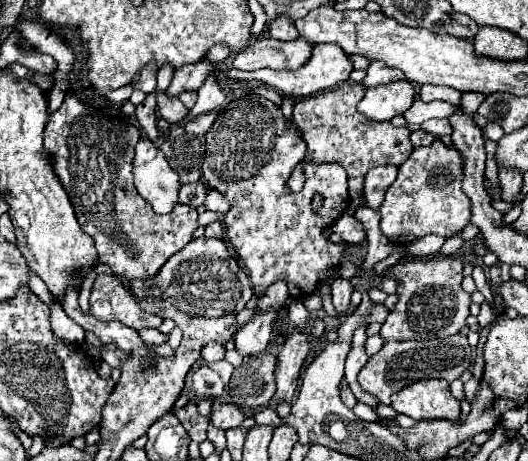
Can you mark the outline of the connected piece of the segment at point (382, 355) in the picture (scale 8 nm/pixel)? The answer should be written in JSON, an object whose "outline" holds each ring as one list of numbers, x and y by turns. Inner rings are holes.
{"outline":[[461,333,429,341,389,341,381,347,379,353,369,357,367,365,359,373,359,385,363,391,375,395,381,403,389,405,391,393,407,387,409,383,431,377,443,377,451,383,465,369,469,369,471,363,473,363,473,349,467,343,467,337]]}

